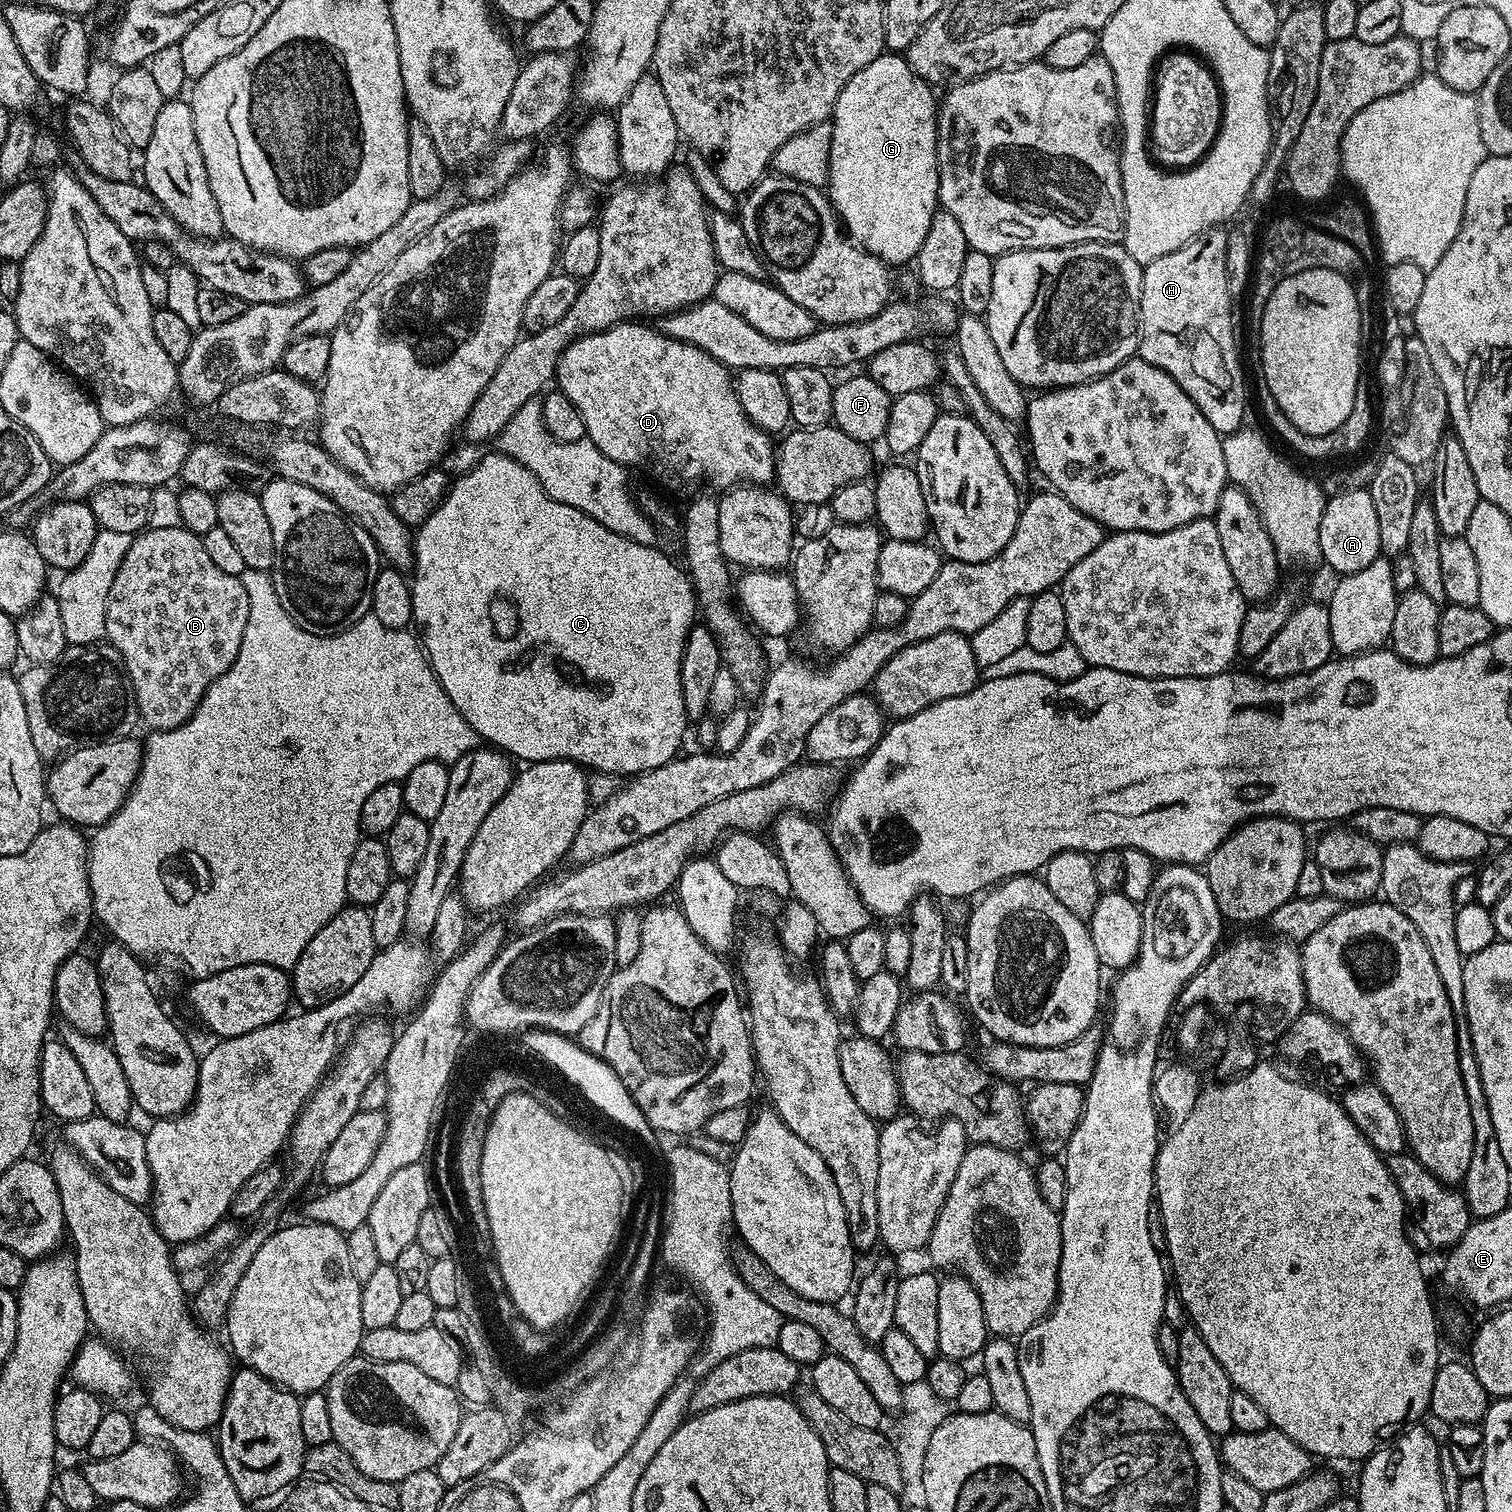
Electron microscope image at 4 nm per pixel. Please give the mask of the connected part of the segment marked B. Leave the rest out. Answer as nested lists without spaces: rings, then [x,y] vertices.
[[[183,526],[170,529],[149,527],[133,539],[110,586],[104,634],[107,643],[116,648],[122,658],[140,719],[145,725],[149,724],[149,729],[165,732],[182,726],[192,717],[206,690],[219,676],[226,674],[234,658],[238,658],[249,614],[250,602],[240,578],[214,566],[199,535]]]

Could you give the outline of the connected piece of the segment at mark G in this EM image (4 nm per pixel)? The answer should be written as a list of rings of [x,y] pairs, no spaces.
[[[881,54],[870,62],[838,94],[832,108],[832,141],[826,195],[842,221],[845,233],[885,264],[895,266],[915,261],[926,230],[938,210],[940,179],[936,165],[936,114],[938,96],[900,54]]]

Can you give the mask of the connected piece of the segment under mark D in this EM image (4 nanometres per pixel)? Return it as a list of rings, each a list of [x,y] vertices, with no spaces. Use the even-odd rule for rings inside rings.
[[[625,322],[601,332],[592,332],[588,336],[579,336],[577,340],[573,340],[566,346],[566,350],[558,362],[554,377],[555,383],[558,385],[559,391],[564,392],[566,398],[570,398],[570,402],[574,402],[574,406],[578,406],[578,414],[582,414],[582,422],[586,422],[587,439],[592,440],[594,446],[598,446],[598,450],[602,450],[602,454],[606,454],[606,458],[618,462],[624,469],[637,468],[638,471],[653,476],[658,483],[665,484],[668,488],[680,488],[683,484],[696,484],[703,476],[713,484],[713,486],[711,485],[713,489],[720,488],[719,490],[727,490],[745,482],[761,486],[771,485],[776,474],[776,448],[773,437],[749,422],[748,415],[742,410],[742,402],[736,393],[733,373],[725,368],[722,362],[718,362],[710,354],[706,354],[706,350],[670,338],[655,327],[647,328],[644,324],[647,323]]]

